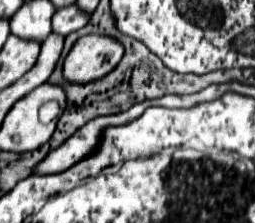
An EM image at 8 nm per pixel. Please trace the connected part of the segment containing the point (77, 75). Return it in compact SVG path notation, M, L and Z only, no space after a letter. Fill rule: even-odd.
M86 35L76 41L64 59L62 75L68 83L90 83L108 75L122 59L122 45L110 37Z

